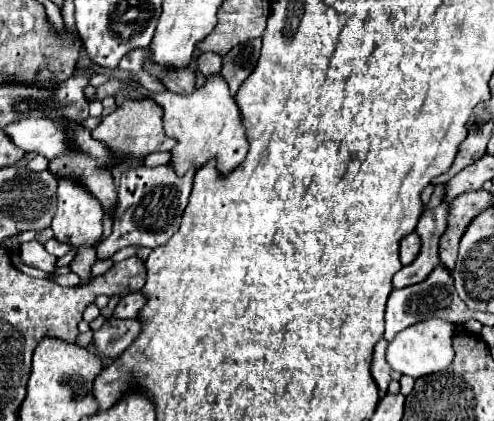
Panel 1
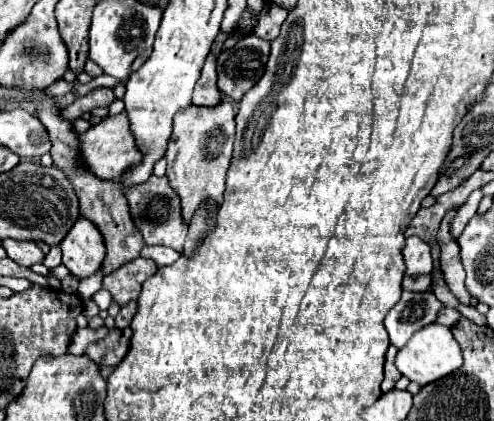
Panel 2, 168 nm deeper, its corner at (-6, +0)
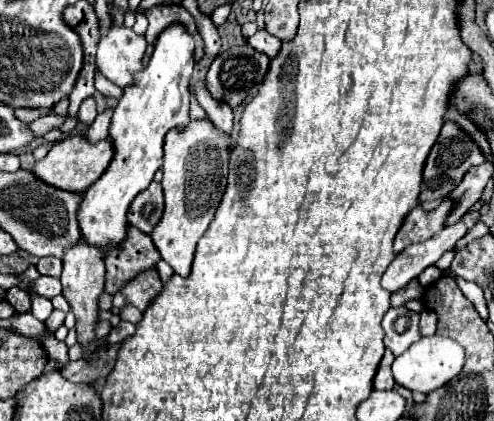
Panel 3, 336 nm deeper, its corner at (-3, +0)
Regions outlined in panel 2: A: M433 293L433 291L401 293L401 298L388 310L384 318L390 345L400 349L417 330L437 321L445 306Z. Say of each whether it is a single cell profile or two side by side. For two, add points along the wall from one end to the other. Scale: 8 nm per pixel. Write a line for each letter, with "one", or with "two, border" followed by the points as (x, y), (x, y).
A: one

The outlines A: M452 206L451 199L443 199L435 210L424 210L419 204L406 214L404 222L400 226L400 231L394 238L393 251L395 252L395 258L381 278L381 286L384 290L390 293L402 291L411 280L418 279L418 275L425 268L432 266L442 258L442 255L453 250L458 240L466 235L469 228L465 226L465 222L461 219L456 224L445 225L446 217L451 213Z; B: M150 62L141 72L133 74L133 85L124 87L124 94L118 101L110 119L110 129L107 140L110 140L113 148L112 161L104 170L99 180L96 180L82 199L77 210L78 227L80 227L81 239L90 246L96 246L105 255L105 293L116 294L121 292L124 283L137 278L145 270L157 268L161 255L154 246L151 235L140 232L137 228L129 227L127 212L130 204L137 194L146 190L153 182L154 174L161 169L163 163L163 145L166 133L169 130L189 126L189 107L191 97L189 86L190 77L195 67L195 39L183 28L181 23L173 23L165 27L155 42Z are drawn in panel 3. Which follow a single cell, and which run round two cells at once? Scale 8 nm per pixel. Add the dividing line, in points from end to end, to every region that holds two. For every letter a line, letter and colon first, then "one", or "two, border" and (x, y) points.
A: two, border (445, 225), (428, 239), (411, 243), (395, 255)
B: two, border (128, 226), (125, 239), (116, 248), (112, 248), (104, 254)

